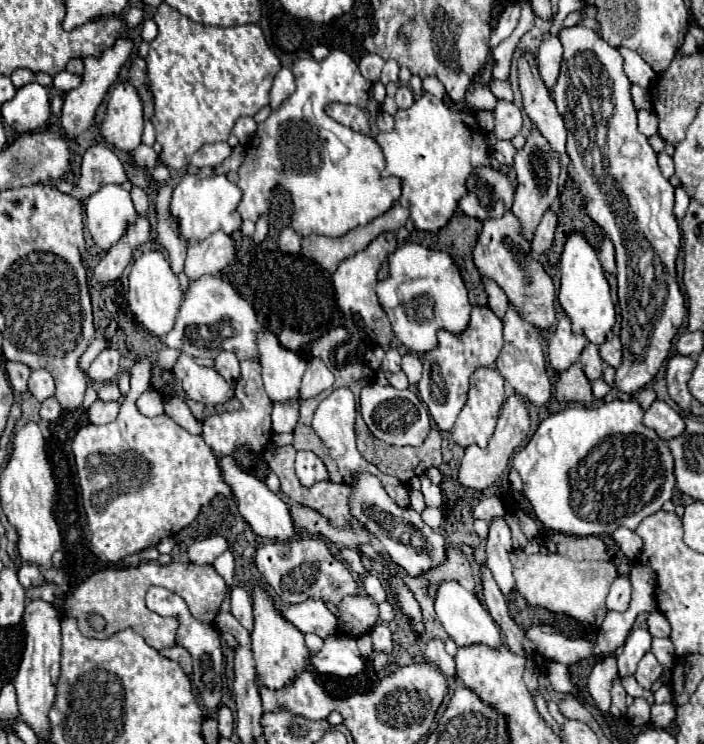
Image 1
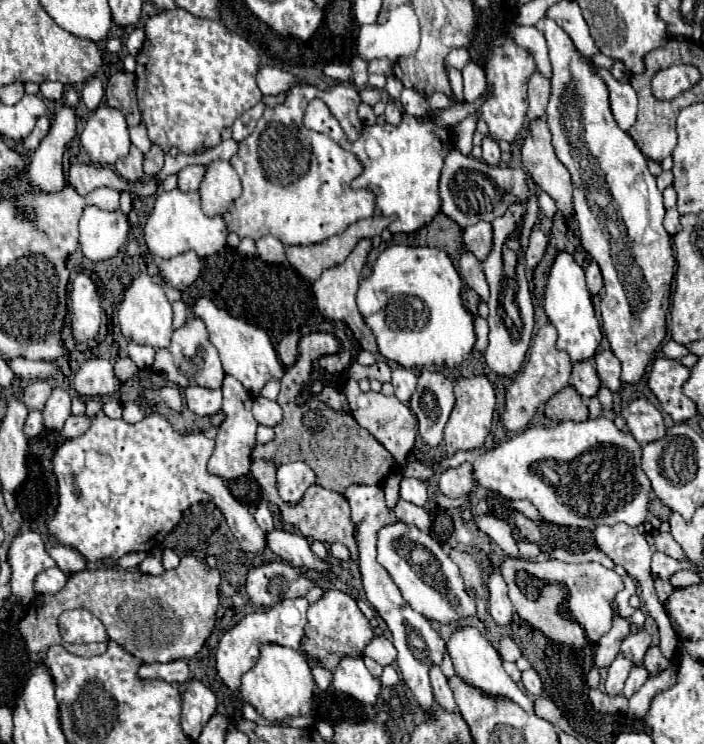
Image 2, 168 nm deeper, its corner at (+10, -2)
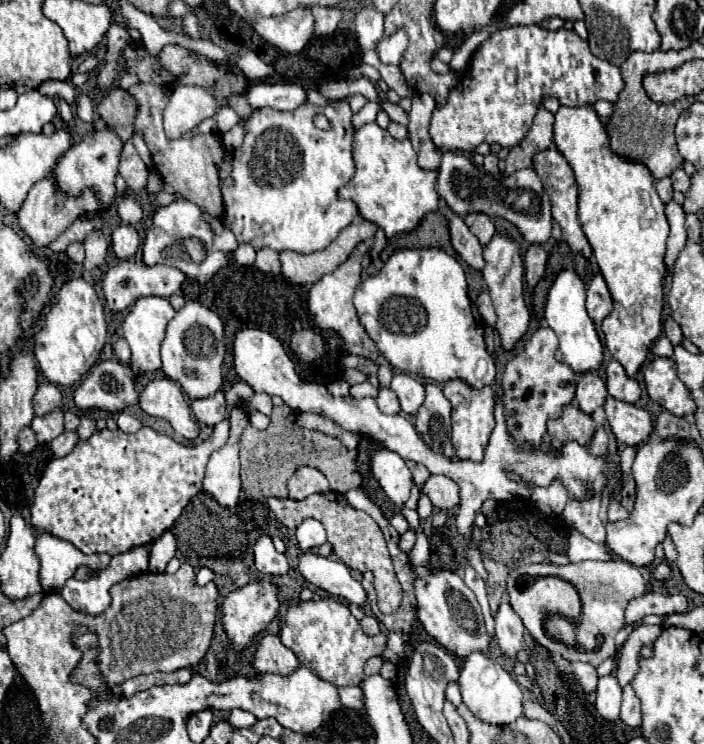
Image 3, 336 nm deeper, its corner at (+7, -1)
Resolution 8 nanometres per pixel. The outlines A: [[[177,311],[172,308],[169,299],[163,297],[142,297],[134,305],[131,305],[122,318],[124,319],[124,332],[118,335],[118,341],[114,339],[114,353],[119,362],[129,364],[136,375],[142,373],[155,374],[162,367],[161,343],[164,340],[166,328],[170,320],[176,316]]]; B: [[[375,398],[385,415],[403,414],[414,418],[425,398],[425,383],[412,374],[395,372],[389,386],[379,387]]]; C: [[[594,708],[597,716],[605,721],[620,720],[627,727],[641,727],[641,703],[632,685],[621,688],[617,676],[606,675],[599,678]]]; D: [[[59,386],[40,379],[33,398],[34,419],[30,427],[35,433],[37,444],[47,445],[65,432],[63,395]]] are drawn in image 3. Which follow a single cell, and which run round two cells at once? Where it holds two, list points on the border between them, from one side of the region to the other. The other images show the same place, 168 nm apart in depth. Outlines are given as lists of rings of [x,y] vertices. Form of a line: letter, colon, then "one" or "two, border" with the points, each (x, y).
A: two, border (121, 334), (129, 348), (129, 363)
B: two, border (389, 386), (398, 399), (401, 413)
C: two, border (623, 688), (618, 713), (619, 717)
D: two, border (63, 407), (55, 408), (41, 416), (35, 416)

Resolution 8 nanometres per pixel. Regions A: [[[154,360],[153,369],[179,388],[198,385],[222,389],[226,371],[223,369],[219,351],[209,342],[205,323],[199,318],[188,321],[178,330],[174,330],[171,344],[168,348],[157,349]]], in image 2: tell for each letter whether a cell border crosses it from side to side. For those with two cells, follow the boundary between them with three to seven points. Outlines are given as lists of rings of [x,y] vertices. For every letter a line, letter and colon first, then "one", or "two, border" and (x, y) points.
A: one

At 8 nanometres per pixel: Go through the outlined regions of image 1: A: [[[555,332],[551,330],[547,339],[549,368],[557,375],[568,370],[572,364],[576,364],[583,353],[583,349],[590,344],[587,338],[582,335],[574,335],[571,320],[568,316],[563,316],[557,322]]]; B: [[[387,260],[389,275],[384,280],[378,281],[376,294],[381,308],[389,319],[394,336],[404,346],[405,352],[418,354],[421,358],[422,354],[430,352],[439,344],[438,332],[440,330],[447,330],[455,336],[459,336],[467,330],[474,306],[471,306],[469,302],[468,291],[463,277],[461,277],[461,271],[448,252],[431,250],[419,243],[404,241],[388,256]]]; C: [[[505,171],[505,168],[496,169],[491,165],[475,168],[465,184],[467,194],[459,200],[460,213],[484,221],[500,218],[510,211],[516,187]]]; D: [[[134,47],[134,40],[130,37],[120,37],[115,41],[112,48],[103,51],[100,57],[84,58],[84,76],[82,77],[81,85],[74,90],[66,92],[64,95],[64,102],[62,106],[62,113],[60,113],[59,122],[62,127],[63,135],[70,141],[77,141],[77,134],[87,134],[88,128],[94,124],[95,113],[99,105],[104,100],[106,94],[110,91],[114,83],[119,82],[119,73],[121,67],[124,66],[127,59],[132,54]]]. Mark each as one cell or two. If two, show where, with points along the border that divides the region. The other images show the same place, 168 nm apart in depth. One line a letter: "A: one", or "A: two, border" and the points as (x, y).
A: one
B: one
C: one
D: one

